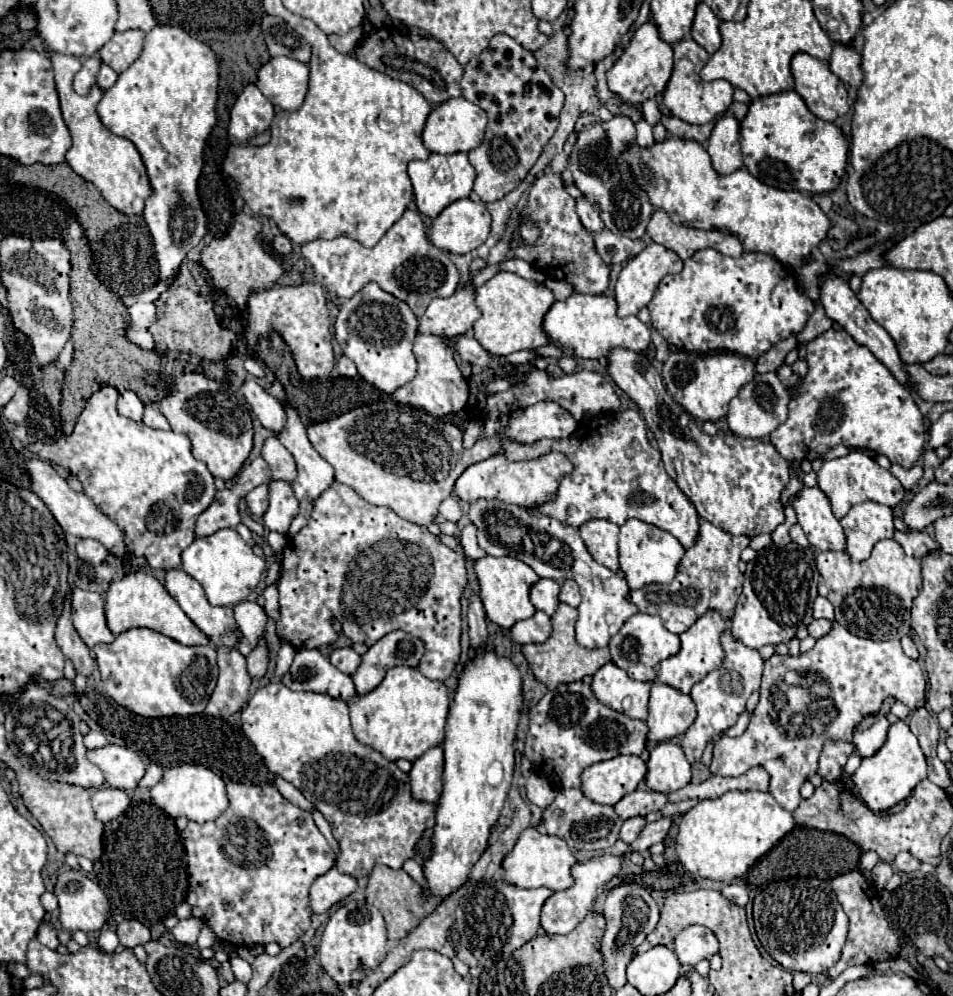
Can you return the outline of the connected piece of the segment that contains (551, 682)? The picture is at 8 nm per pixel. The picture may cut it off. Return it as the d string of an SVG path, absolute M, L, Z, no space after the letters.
M561 603L555 611L555 615L551 617L553 621L553 633L551 637L541 643L541 645L523 645L523 653L535 673L535 677L539 681L543 681L549 689L555 689L559 683L573 683L573 681L581 681L585 675L593 675L595 671L599 671L605 663L611 661L609 649L587 649L581 647L575 639L575 619L577 619L577 609Z

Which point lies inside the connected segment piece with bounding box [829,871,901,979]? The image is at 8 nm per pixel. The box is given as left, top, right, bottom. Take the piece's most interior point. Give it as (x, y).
(870, 937)

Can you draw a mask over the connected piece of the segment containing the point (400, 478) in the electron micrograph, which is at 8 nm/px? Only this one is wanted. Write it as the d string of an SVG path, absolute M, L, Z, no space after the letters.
M379 401L379 403L365 405L365 407L357 407L337 419L309 425L307 433L309 433L309 441L311 441L313 449L335 469L335 479L339 483L353 487L365 501L369 501L373 505L391 507L401 519L427 527L429 523L435 521L439 503L451 495L455 481L469 465L475 465L483 459L497 455L503 449L503 445L507 445L507 443L531 445L539 439L565 439L567 435L571 435L571 431L575 431L575 427L577 427L577 421L565 409L561 409L557 403L535 403L527 409L523 409L517 417L509 419L509 423L505 425L505 429L499 435L481 437L475 441L475 445L471 449L465 449L463 447L463 429L459 429L457 425L443 421L441 417L429 415L423 409L415 409L411 405L403 405L403 403L395 403L395 401L387 401L387 403Z

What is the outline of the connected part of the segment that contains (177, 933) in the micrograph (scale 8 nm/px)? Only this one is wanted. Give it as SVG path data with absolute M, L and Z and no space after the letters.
M189 917L189 919L179 921L179 923L171 929L171 933L173 933L173 937L175 937L177 943L195 945L197 935L199 935L199 929L201 929L201 921L195 919L195 917Z

